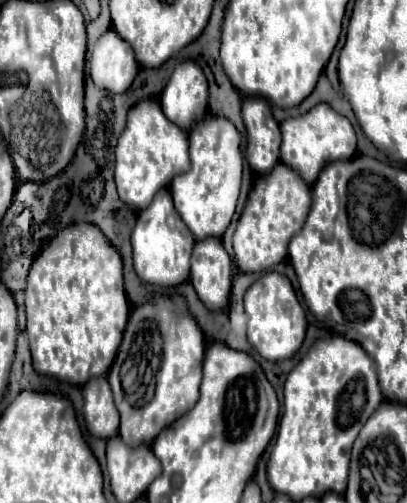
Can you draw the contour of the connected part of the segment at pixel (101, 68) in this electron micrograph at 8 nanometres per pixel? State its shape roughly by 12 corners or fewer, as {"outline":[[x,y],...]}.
{"outline":[[114,29],[92,51],[92,81],[124,93],[138,73]]}

